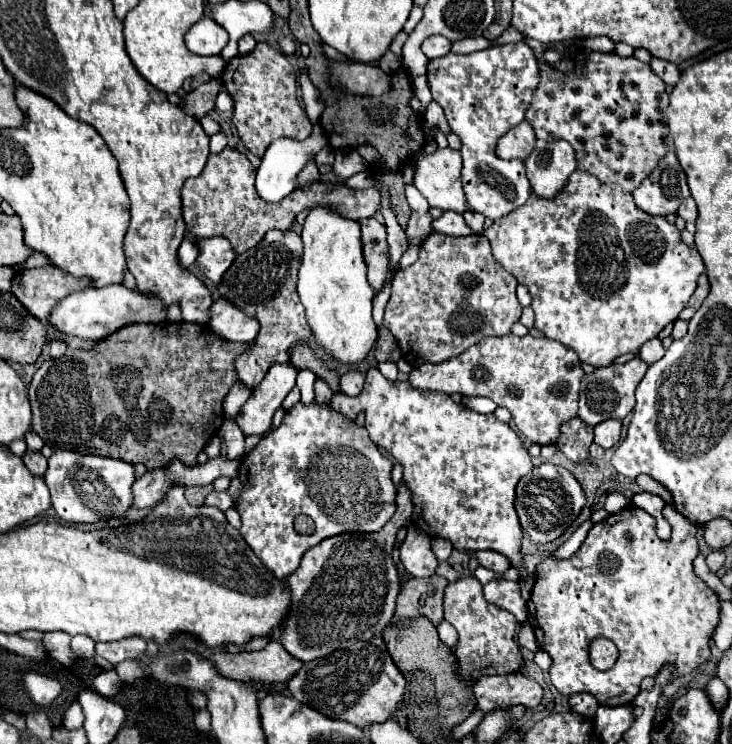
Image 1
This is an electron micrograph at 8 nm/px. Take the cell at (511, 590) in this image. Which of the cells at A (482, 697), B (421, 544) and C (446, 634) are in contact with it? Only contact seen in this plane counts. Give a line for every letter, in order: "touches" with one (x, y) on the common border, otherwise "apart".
A: apart
B: apart
C: apart

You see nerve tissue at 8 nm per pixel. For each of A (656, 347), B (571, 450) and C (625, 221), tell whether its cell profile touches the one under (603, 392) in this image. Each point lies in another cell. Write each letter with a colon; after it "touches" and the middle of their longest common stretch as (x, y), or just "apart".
A: touches (642, 360)
B: touches (584, 422)
C: touches (606, 366)

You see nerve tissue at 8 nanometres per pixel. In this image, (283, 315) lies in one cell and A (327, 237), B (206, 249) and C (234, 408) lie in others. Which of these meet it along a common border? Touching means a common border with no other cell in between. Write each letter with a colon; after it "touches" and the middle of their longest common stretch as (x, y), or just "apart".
A: touches (297, 287)
B: touches (227, 269)
C: touches (245, 385)

